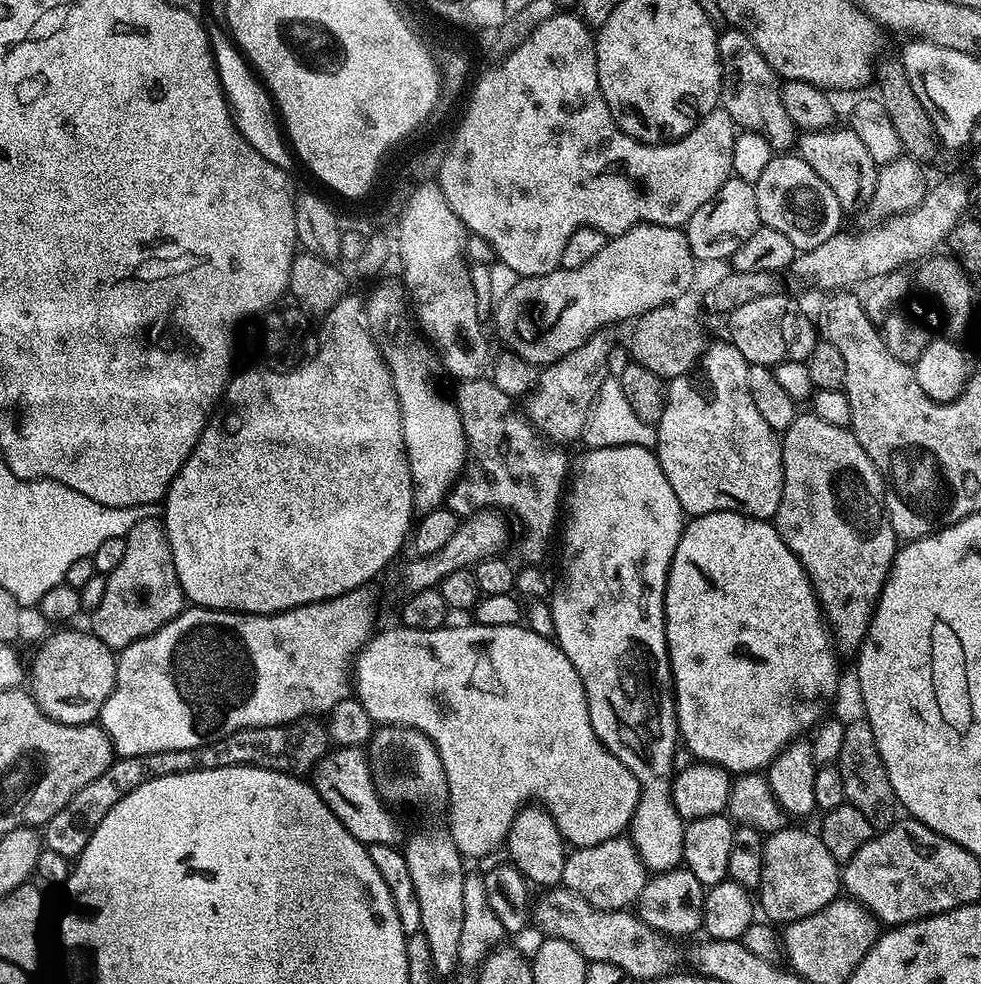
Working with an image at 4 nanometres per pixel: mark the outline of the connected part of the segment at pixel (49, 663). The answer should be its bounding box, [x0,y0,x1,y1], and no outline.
[31,630,117,724]

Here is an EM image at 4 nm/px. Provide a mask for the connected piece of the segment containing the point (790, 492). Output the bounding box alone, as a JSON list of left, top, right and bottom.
[774,414,898,654]

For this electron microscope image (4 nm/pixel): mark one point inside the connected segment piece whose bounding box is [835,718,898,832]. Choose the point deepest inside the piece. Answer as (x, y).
(864, 777)

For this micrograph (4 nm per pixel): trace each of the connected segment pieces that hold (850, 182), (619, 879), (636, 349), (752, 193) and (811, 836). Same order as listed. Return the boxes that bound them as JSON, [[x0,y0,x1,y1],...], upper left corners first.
[[794,126,878,210],[562,834,650,910],[631,306,710,382],[686,178,762,261],[758,826,842,925]]

